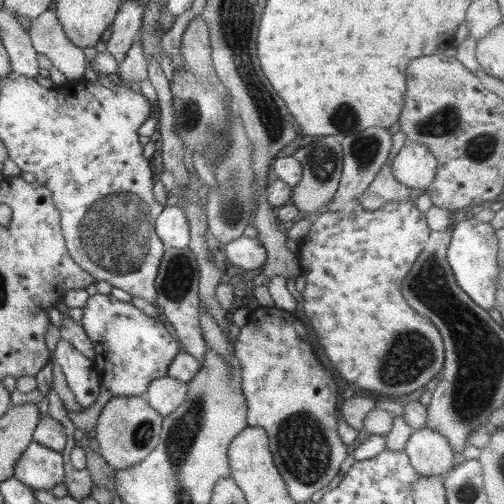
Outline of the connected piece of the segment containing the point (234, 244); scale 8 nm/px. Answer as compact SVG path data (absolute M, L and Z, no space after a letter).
M244 235L224 244L223 251L226 251L227 261L234 267L238 265L242 270L262 269L268 257L266 248L257 238Z

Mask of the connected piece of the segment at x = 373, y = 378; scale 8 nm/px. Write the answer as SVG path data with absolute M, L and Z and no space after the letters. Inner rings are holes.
M414 197L402 199L402 201L385 202L384 206L378 208L378 210L364 210L359 199L350 199L344 205L344 209L340 209L340 211L326 211L320 214L320 217L312 223L310 231L308 231L299 243L297 258L300 270L302 270L302 276L306 278L306 288L302 292L302 308L304 308L306 316L310 318L310 326L314 328L314 332L318 336L318 344L322 346L322 352L334 364L334 368L340 372L340 376L350 382L350 386L366 388L370 392L382 392L382 396L384 394L386 396L408 395L425 386L430 380L438 376L438 372L442 372L445 360L445 348L439 330L432 326L432 322L426 316L422 316L416 310L412 310L406 304L406 300L402 298L402 294L400 294L400 282L408 274L410 266L414 264L414 261L416 261L422 249L424 249L431 231L427 225L425 213L416 207Z

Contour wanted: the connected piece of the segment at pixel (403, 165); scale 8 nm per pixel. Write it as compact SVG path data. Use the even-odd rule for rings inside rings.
M406 139L396 157L392 159L392 174L403 185L409 186L414 195L426 193L436 175L437 160L426 145Z

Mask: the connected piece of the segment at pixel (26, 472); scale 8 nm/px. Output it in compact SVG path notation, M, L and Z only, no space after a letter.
M32 440L16 460L13 478L33 490L52 490L65 481L63 456Z

